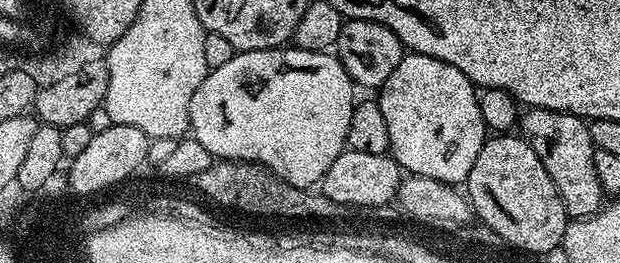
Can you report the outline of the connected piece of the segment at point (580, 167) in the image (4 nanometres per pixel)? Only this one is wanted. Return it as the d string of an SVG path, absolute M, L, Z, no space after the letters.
M529 108L526 113L519 120L520 135L529 141L535 154L539 154L539 162L543 162L547 174L551 174L551 182L555 182L559 190L565 211L573 218L596 216L603 207L603 193L595 174L595 149L588 123L570 112L546 108Z

